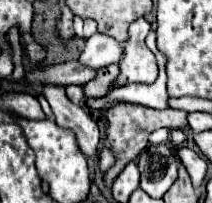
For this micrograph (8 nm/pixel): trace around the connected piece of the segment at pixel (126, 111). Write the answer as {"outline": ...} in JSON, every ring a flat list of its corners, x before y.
{"outline":[[117,103,105,111,107,117,107,143,111,151,117,155,117,163,105,173,105,183,111,185,113,179,119,175,119,171,133,161,147,145,149,145,149,135,159,129,159,127,169,127,169,129,187,129,187,113,179,109,149,109,143,105,133,105,133,103]]}

